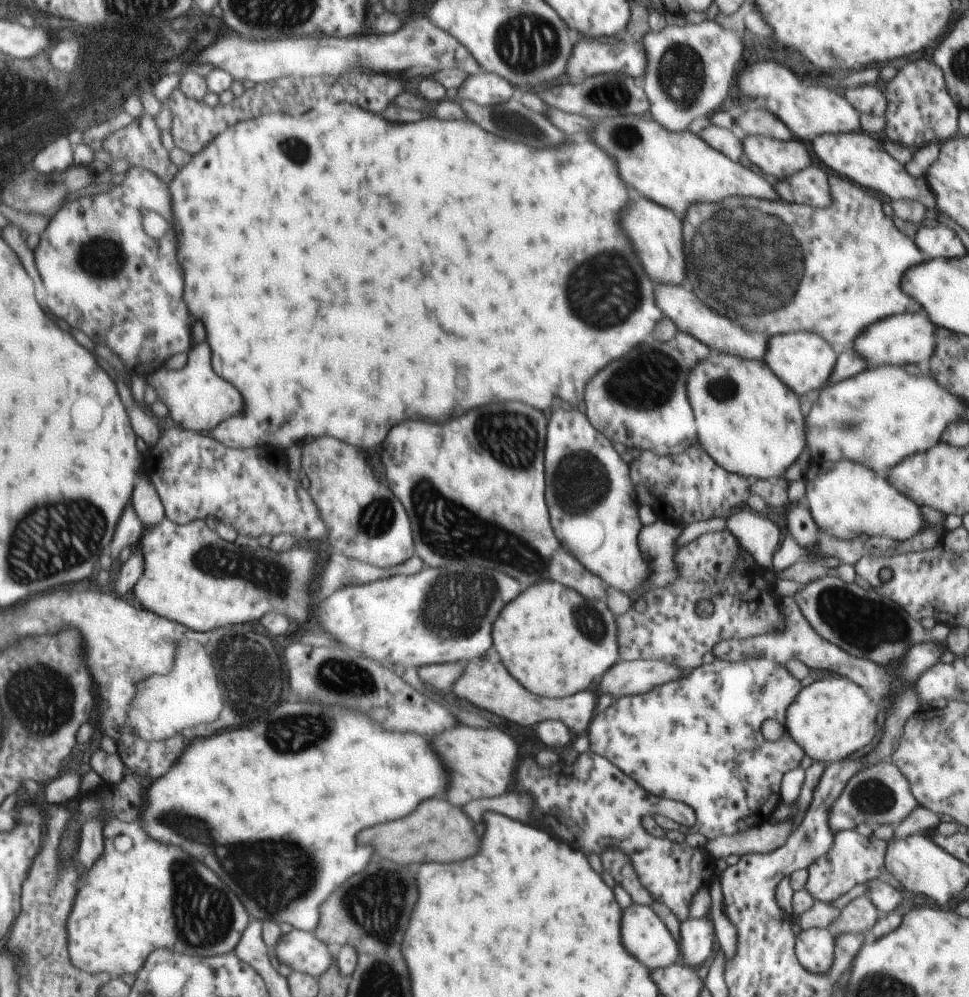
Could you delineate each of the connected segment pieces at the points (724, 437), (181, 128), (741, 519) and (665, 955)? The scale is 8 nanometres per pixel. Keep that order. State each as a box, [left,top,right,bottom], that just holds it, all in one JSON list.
[[687,352,806,478],[166,87,225,155],[726,505,780,568],[622,903,679,972]]

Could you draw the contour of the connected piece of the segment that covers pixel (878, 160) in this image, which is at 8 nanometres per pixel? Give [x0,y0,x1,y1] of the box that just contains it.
[811,131,940,216]

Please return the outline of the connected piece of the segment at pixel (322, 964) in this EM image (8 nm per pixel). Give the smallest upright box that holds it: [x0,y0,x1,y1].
[270,928,335,978]

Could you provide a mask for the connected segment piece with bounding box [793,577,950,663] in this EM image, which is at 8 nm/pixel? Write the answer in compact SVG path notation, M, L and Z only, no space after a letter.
M822 577L809 582L801 586L793 597L800 606L804 618L808 618L810 626L821 637L840 646L852 656L875 663L891 663L899 661L914 644L940 641L948 648L946 644L946 636L950 632L948 626L938 624L932 630L924 630L920 622L916 622L914 618L906 618L906 612L898 604L883 597L876 590L867 590L837 577Z

